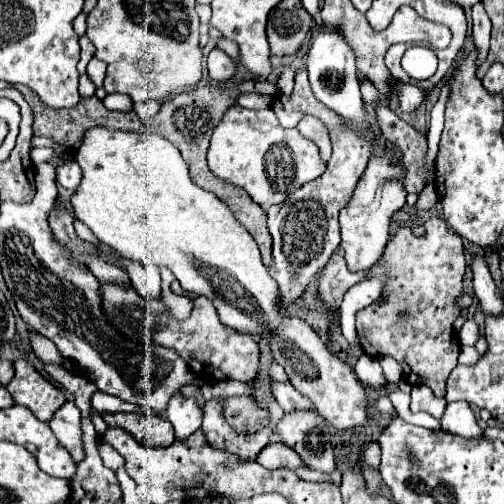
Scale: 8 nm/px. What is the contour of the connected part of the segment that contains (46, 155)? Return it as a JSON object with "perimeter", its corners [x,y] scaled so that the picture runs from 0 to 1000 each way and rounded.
{"perimeter":[[[65,294],[62,298],[62,317],[65,325],[81,325],[93,317],[105,317],[105,298],[101,294]]]}

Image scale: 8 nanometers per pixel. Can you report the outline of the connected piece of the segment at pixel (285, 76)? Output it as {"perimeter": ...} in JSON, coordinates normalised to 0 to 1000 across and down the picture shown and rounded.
{"perimeter":[[[565,135],[550,159],[550,183],[562,183],[562,187],[577,187],[583,173],[585,139],[581,135]]]}

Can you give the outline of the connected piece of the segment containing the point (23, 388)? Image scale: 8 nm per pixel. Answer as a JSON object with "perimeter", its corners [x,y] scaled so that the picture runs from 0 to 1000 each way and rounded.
{"perimeter":[[[34,714],[30,746],[14,762],[30,802],[58,810],[81,837],[97,837],[105,821],[133,798],[129,782],[93,758],[54,714]]]}

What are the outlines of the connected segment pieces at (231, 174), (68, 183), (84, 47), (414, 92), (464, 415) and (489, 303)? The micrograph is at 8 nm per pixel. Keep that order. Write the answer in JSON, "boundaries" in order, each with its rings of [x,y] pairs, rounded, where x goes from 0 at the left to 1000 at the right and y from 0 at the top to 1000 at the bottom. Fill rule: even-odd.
{"boundaries":[[[[474,206],[458,210],[431,246],[419,270],[411,321],[431,353],[482,373],[522,417],[558,405],[577,381],[633,353],[649,333],[633,310],[633,294],[589,258],[558,254],[538,214],[490,218]]],[[[141,321],[141,325],[117,329],[113,333],[113,361],[125,373],[149,381],[153,369],[157,369],[157,361],[161,361],[161,333],[157,333],[157,325],[153,321]]],[[[161,71],[157,75],[157,87],[161,87],[161,119],[153,127],[153,139],[157,139],[157,147],[169,147],[169,135],[177,127],[177,119],[185,115],[188,95],[185,95],[185,87],[181,87],[181,79],[173,71]]],[[[776,151],[776,171],[780,171],[780,183],[790,190],[798,222],[808,226],[823,222],[847,198],[847,190],[855,183],[855,179],[839,179],[831,171],[819,171],[819,167],[804,167],[780,151]]],[[[895,798],[883,810],[875,829],[875,853],[915,865],[915,869],[954,869],[958,857],[946,845],[946,829],[931,802],[923,798]]],[[[938,508],[935,512],[935,536],[938,536],[938,571],[942,571],[942,587],[954,599],[954,611],[962,623],[994,623],[998,615],[998,595],[994,583],[974,552],[970,528],[962,520],[962,512],[954,508]]]]}

